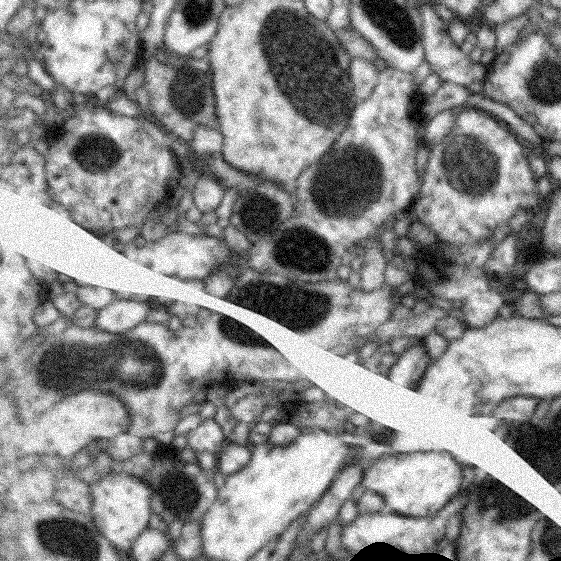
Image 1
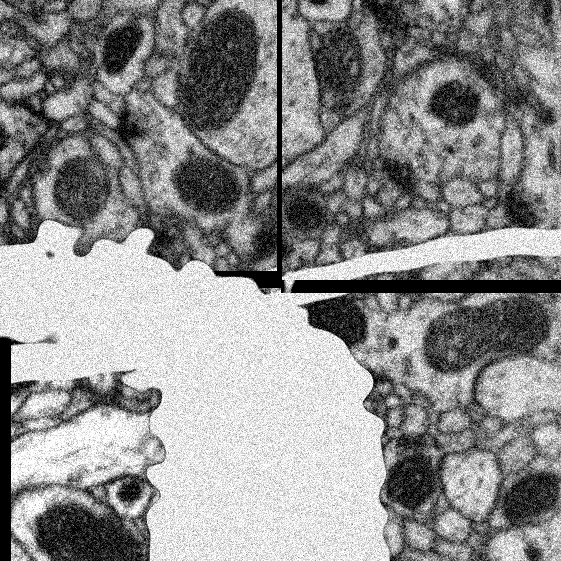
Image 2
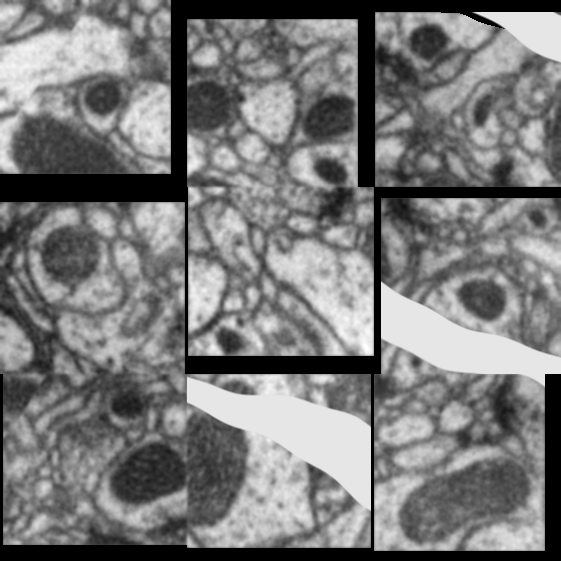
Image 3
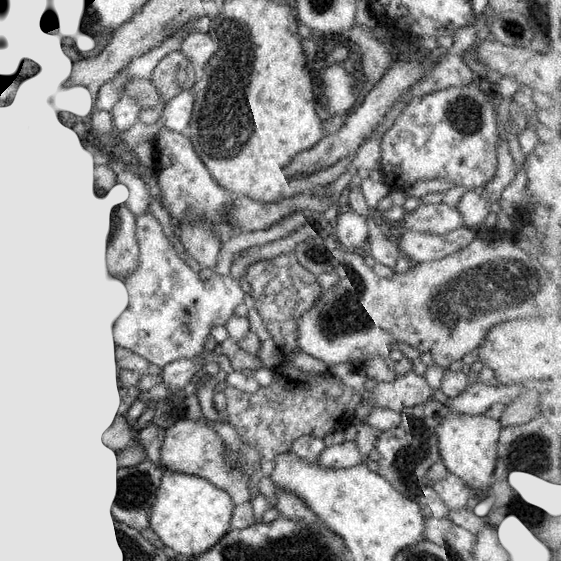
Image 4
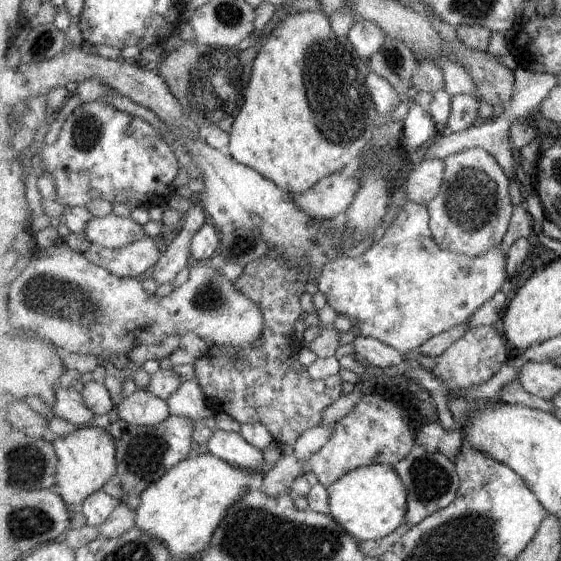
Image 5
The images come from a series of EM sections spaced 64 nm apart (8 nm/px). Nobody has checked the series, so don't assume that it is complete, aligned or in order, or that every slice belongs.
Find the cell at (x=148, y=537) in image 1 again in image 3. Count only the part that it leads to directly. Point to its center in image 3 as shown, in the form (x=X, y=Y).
(x=253, y=149)

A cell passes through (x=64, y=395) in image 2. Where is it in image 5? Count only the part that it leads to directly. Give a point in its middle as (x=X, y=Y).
(x=544, y=380)

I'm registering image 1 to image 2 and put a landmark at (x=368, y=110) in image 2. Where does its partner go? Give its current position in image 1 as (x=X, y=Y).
(x=175, y=144)

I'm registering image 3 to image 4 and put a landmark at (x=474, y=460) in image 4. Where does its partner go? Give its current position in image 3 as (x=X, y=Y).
(x=277, y=121)

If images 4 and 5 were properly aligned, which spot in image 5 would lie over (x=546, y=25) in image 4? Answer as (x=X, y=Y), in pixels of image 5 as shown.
(x=8, y=39)

